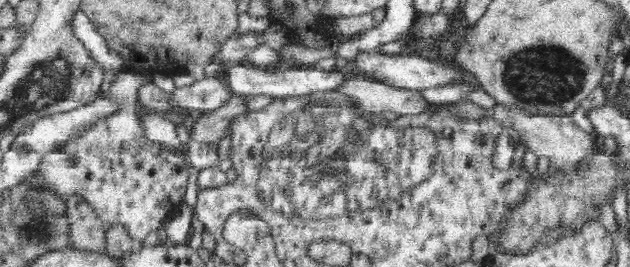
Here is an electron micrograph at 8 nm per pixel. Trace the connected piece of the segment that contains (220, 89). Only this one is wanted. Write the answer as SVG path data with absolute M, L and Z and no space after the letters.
M221 77L204 78L190 86L178 87L168 95L172 108L180 106L193 110L195 114L207 113L220 108L232 94Z

